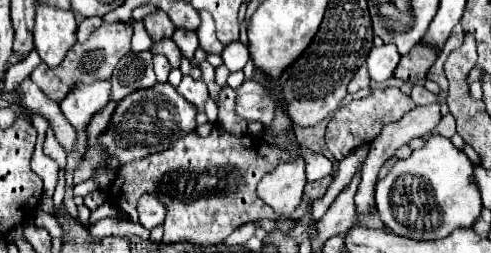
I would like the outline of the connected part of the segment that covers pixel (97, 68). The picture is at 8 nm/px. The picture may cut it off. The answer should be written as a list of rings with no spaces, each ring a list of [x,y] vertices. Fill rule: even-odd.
[[[116,22],[116,24],[102,24],[98,30],[94,30],[86,42],[78,42],[64,58],[64,62],[56,68],[48,68],[44,62],[30,74],[30,78],[34,80],[34,84],[38,84],[54,102],[60,102],[70,88],[76,82],[84,82],[90,84],[98,78],[110,78],[118,60],[126,54],[130,54],[130,40],[132,40],[132,26],[124,24],[124,22]]]

